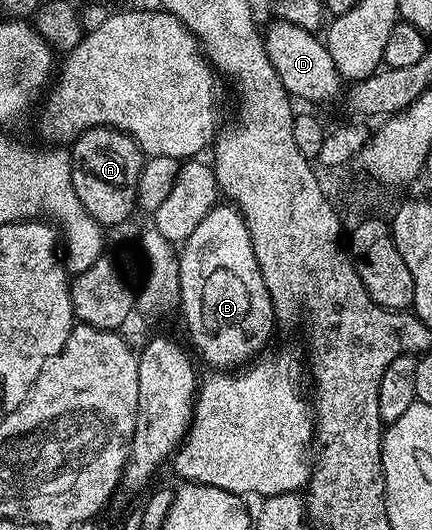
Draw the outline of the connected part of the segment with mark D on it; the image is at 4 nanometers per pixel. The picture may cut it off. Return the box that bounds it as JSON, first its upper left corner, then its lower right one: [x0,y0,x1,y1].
[263,19,343,104]

